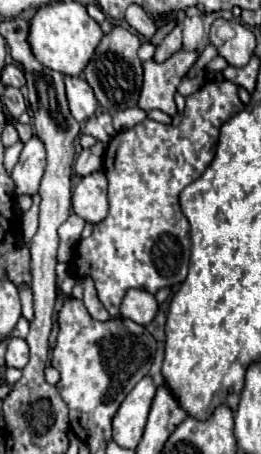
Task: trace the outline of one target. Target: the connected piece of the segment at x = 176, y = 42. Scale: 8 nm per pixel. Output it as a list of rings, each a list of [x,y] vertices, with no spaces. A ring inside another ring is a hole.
[[[178,22],[158,44],[154,60],[166,60],[166,56],[170,56],[170,52],[178,52],[178,48],[182,48],[182,22]]]

